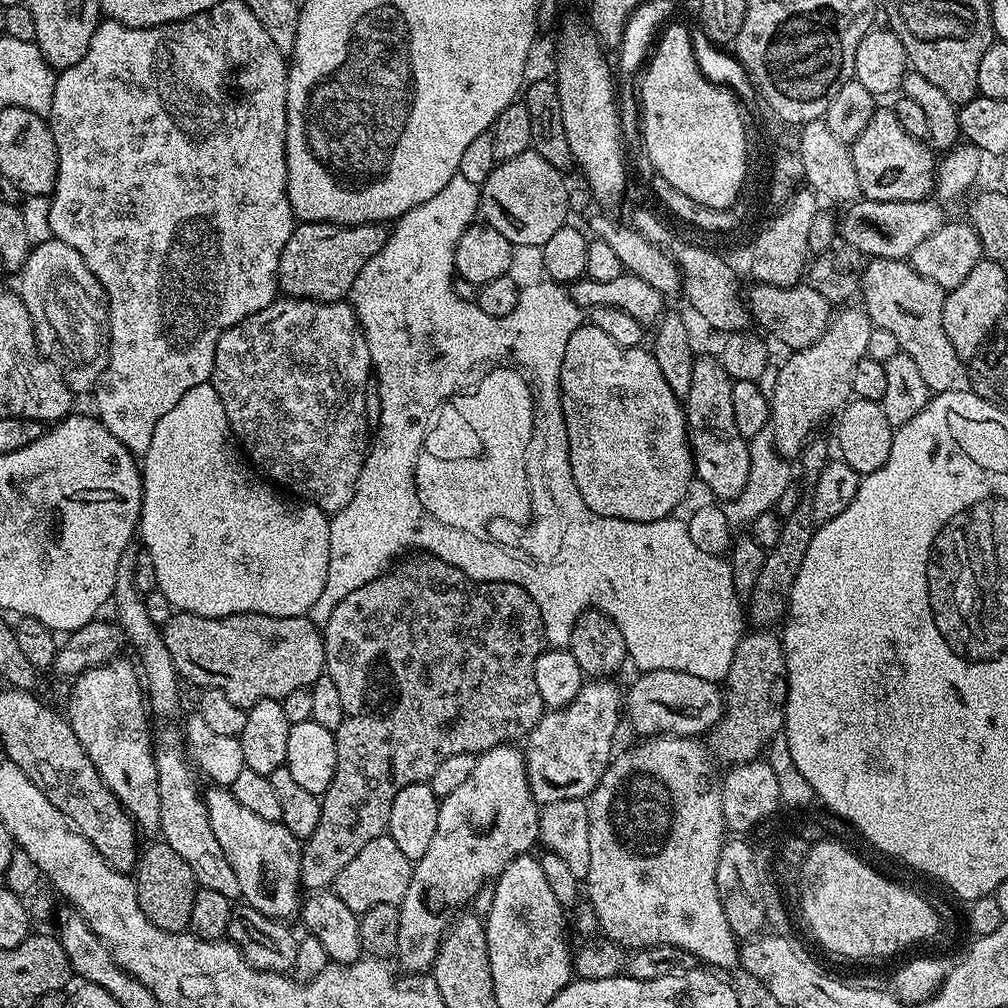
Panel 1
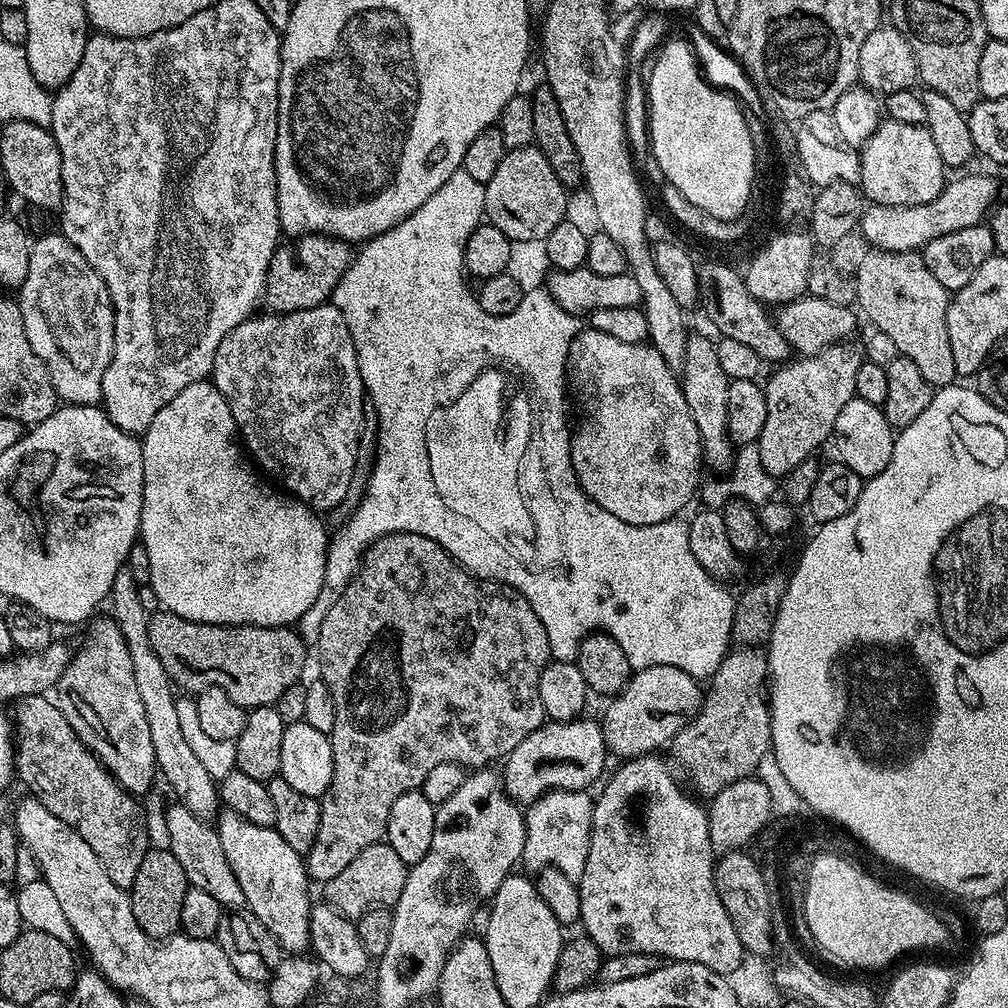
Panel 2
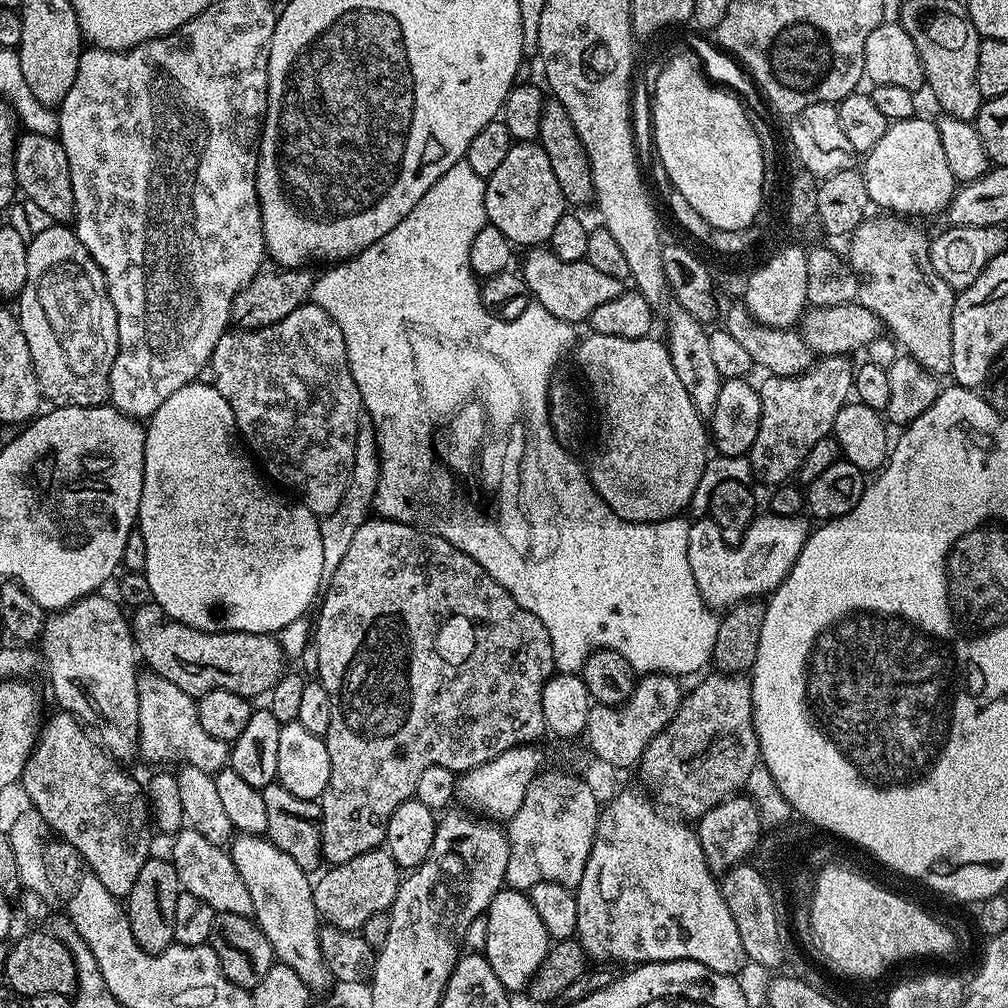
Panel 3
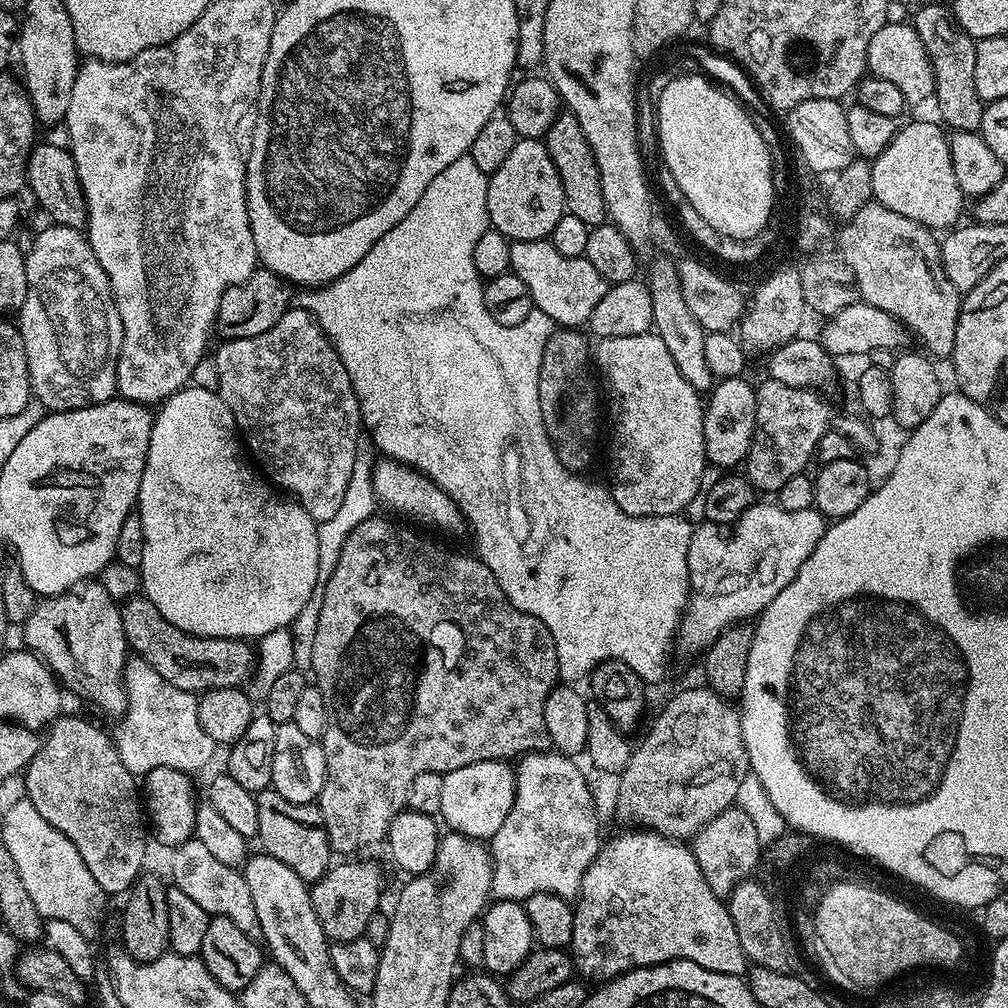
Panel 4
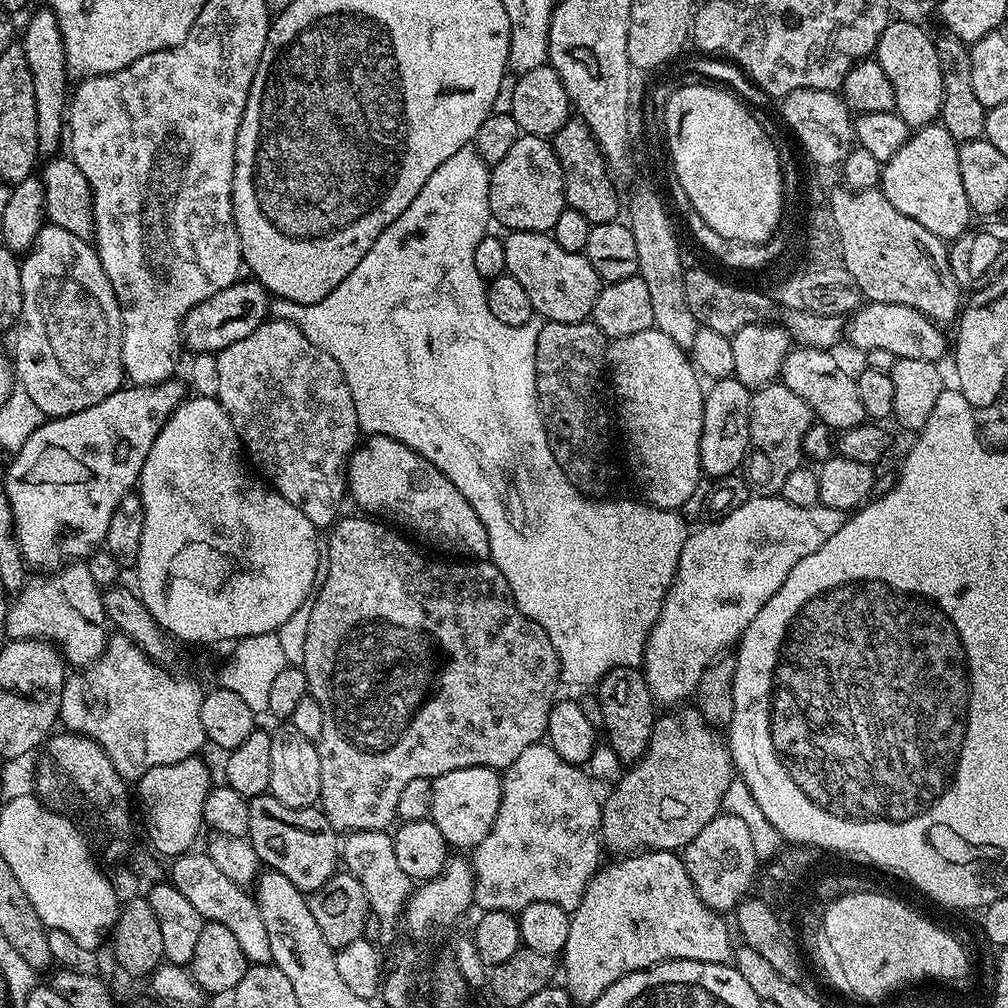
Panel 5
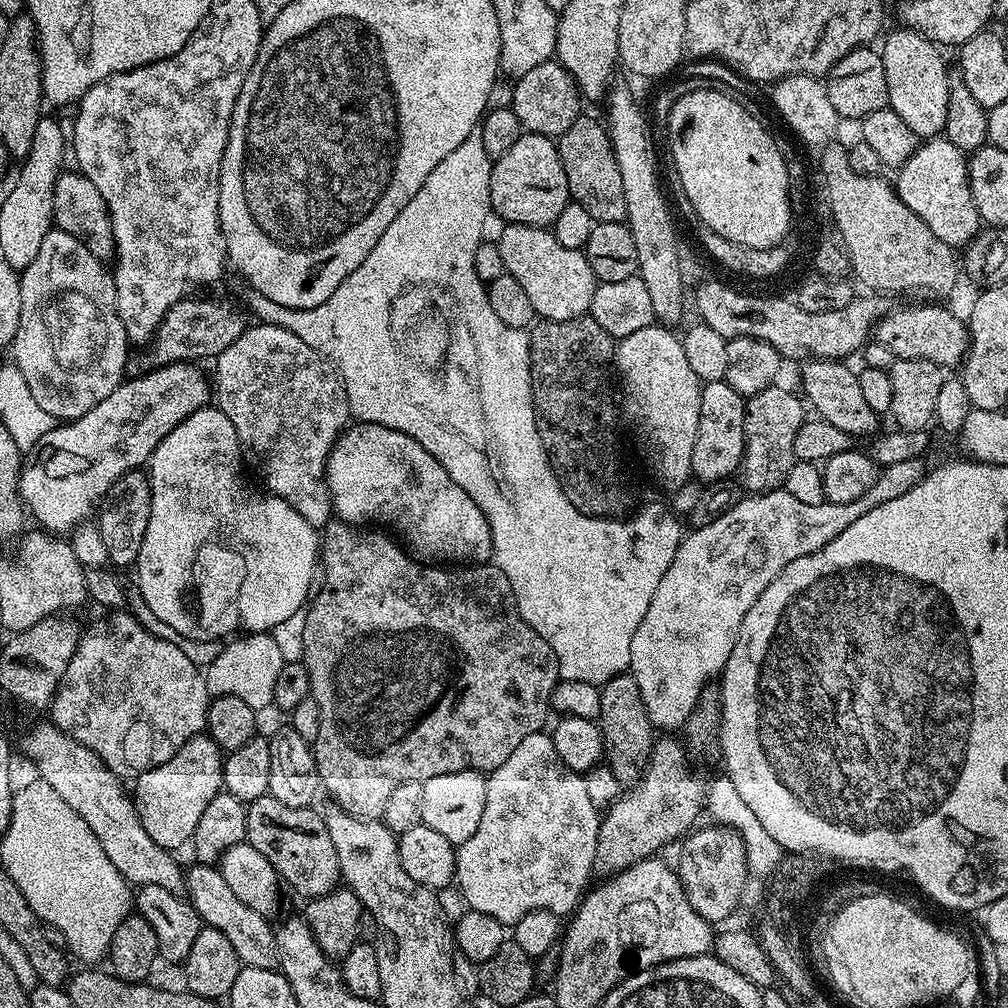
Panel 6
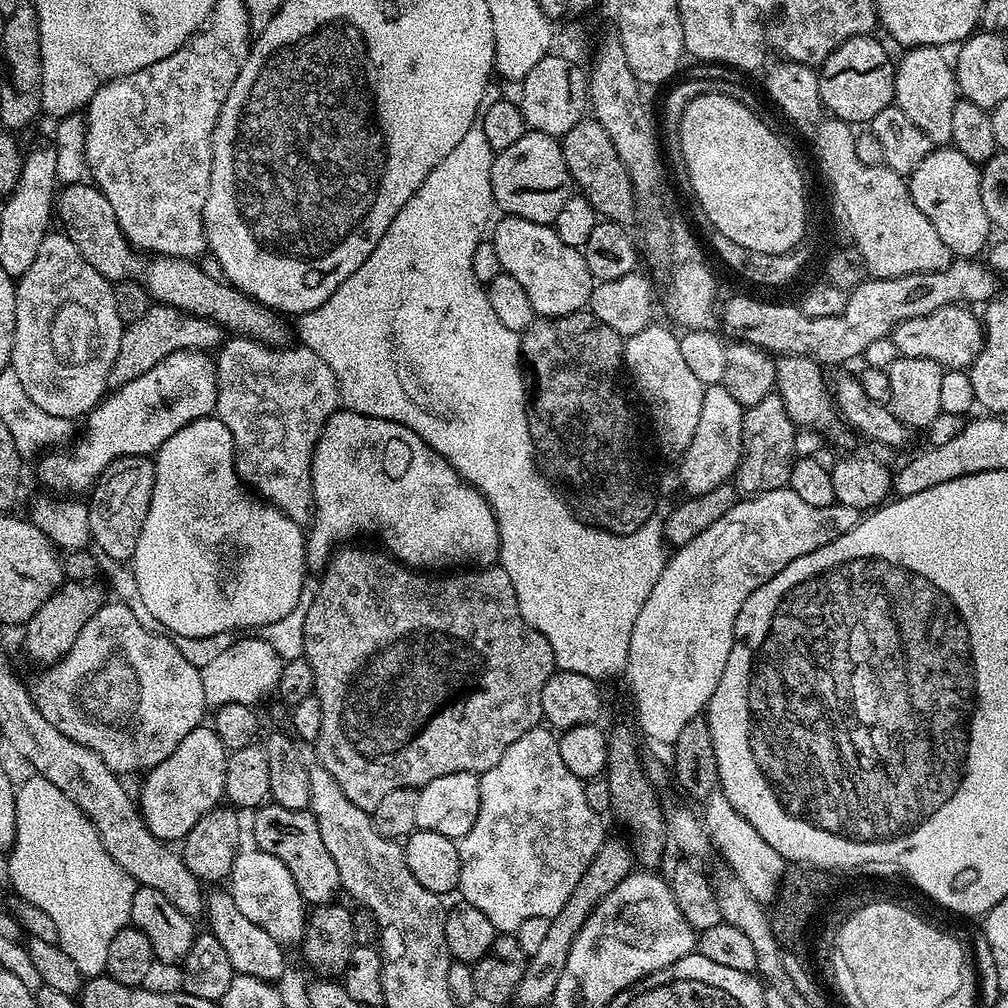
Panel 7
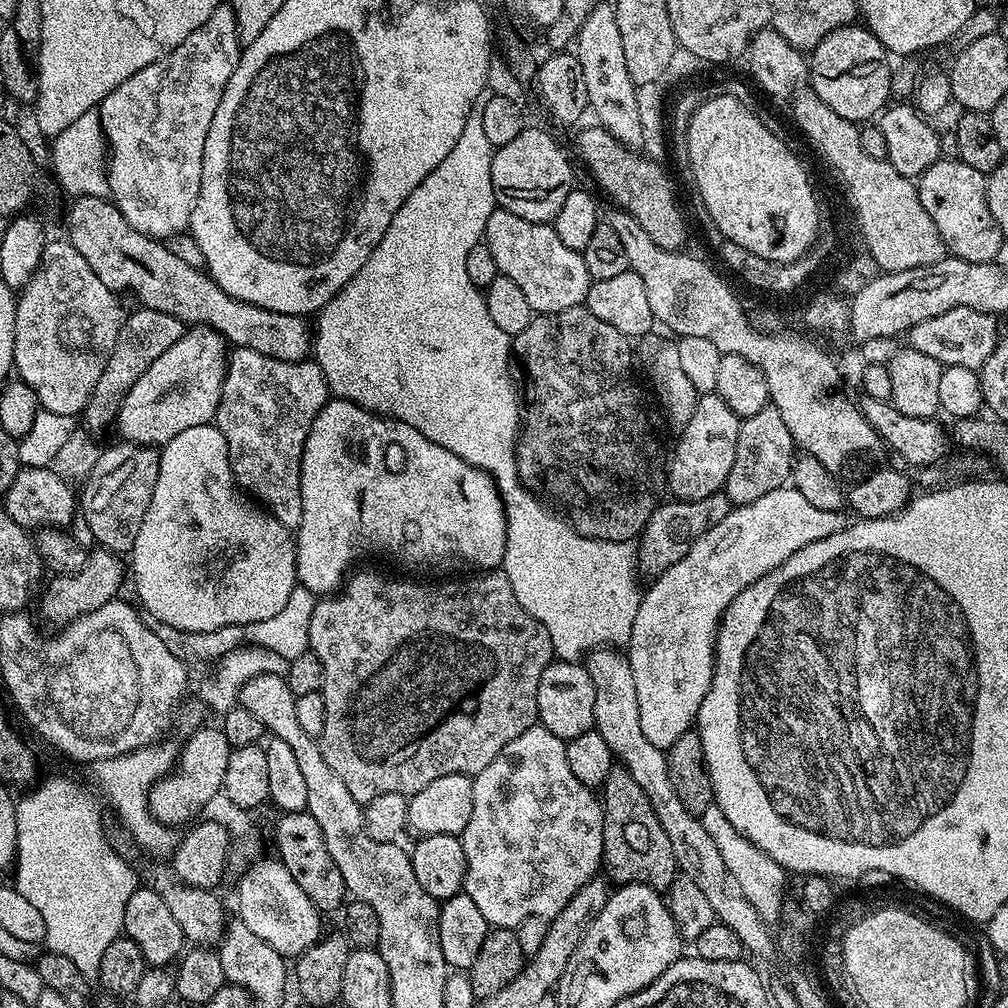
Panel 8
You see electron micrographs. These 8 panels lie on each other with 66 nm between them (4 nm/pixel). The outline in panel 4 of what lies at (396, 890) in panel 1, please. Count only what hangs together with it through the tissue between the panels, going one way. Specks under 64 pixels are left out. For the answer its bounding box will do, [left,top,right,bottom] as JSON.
[311,858,384,941]

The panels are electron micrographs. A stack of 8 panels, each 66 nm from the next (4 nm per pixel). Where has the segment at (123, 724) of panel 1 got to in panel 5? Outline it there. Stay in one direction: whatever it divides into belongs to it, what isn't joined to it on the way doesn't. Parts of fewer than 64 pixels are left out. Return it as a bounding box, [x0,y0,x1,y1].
[2,562,110,666]

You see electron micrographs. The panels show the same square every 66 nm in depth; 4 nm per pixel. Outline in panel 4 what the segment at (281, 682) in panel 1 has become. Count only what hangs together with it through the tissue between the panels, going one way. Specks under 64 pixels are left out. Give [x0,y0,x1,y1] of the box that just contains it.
[120,594,254,694]

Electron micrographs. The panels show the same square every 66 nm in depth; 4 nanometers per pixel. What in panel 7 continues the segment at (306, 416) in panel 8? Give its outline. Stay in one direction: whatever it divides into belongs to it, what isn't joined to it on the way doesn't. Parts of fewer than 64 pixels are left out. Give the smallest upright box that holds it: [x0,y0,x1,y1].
[215,336,341,526]

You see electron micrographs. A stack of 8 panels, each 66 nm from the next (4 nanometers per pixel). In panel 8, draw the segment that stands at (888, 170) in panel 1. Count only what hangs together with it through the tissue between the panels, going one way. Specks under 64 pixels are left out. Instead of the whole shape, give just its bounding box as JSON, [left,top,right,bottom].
[918,158,1006,263]

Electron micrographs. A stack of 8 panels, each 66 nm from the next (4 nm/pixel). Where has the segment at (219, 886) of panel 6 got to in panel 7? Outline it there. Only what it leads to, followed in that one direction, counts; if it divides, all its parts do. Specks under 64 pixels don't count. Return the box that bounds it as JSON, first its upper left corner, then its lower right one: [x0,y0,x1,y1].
[206,890,285,982]

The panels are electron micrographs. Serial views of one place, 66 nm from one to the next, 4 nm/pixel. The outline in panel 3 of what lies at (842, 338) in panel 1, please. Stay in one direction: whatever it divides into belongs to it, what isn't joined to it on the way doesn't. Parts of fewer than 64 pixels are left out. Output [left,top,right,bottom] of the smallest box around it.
[747,355,854,486]

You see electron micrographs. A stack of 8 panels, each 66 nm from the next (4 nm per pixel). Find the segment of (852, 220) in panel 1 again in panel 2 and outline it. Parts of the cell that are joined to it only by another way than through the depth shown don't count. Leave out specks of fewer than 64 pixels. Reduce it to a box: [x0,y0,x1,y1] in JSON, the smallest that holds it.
[858,172,997,252]

